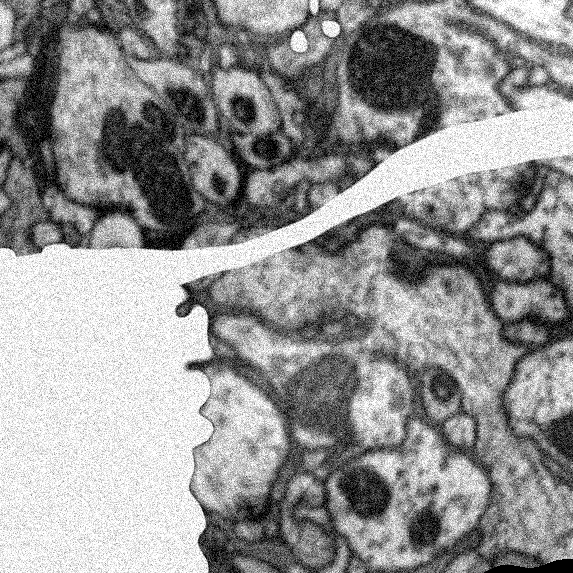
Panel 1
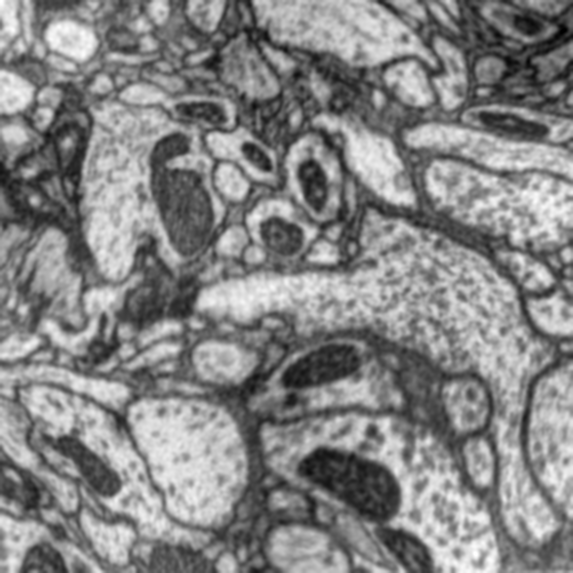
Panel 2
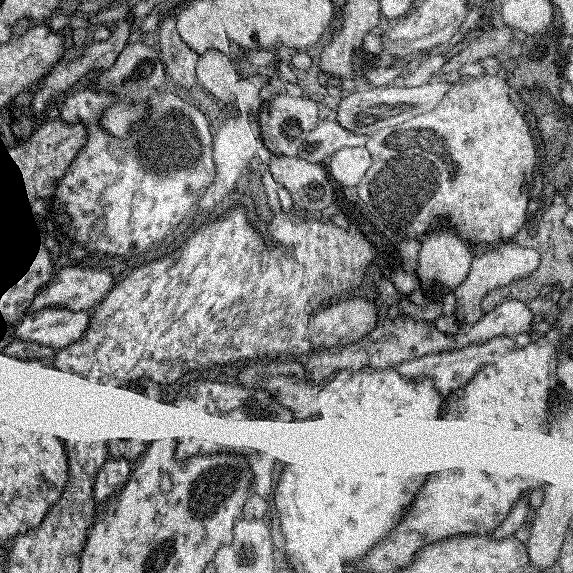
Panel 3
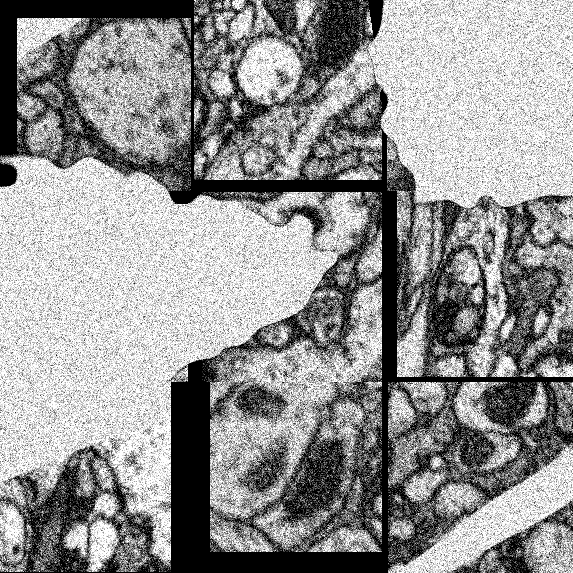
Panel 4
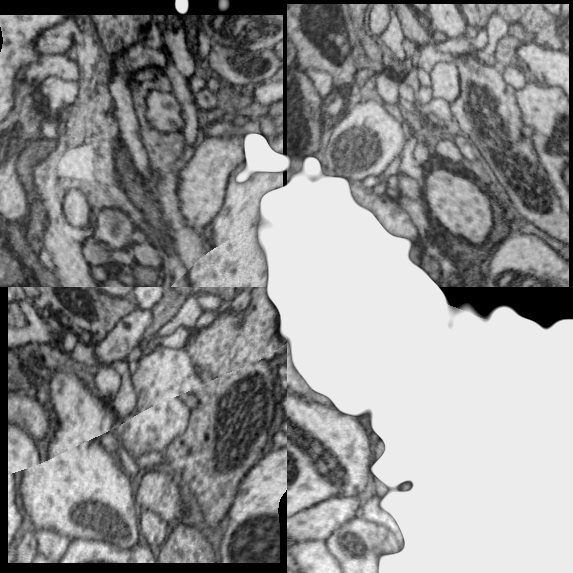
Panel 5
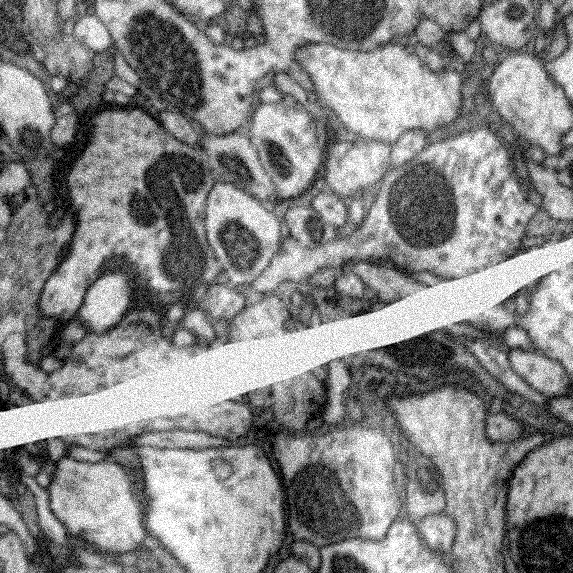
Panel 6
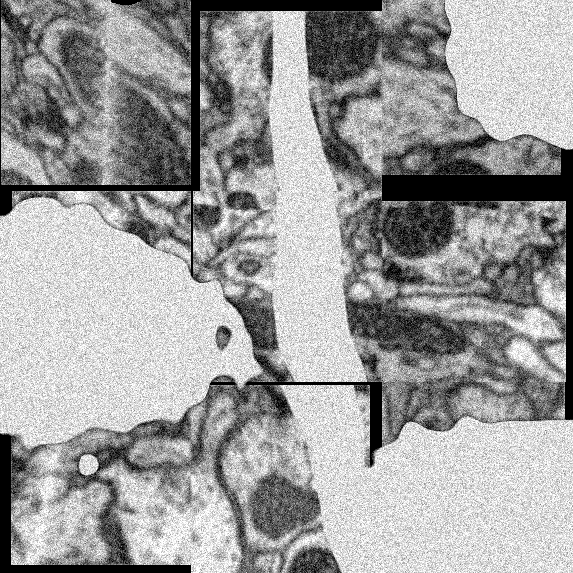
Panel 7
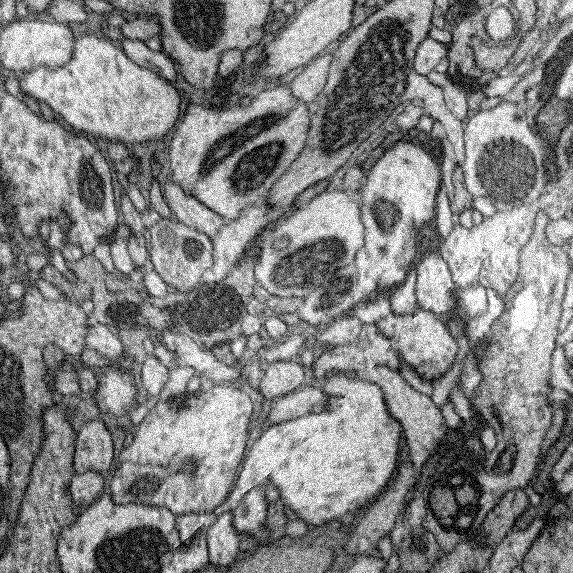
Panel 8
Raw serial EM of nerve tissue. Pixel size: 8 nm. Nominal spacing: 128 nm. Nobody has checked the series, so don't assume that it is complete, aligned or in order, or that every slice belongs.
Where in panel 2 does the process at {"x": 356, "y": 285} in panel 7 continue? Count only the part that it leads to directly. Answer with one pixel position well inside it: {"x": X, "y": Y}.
{"x": 324, "y": 255}

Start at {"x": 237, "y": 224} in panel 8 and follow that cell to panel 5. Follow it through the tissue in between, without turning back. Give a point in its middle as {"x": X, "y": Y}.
{"x": 319, "y": 567}

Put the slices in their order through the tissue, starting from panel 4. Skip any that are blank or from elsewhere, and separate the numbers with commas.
4, 5, 8, 7, 6, 1, 3, 2

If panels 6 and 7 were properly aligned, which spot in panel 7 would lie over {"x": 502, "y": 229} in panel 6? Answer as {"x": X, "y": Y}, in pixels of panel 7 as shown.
{"x": 515, "y": 219}

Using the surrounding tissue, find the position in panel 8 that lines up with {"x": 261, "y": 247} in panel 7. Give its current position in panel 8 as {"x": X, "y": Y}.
{"x": 184, "y": 222}

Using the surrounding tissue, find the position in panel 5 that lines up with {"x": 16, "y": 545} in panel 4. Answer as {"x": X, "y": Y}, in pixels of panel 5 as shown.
{"x": 150, "y": 127}

